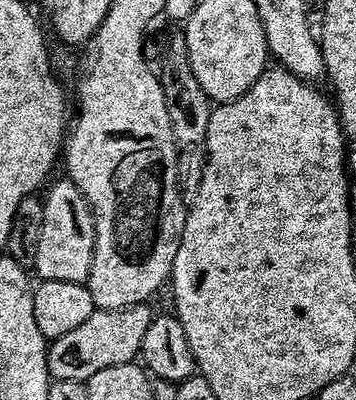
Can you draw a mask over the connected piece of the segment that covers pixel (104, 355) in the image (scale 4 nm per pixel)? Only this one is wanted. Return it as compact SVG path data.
M137 303L131 307L123 307L120 311L95 309L83 323L72 329L72 333L64 333L64 337L53 340L46 348L46 364L51 380L85 381L92 377L92 373L100 373L100 369L137 360L142 349L144 333L148 333L148 325L152 318L152 311L148 308L146 303Z

